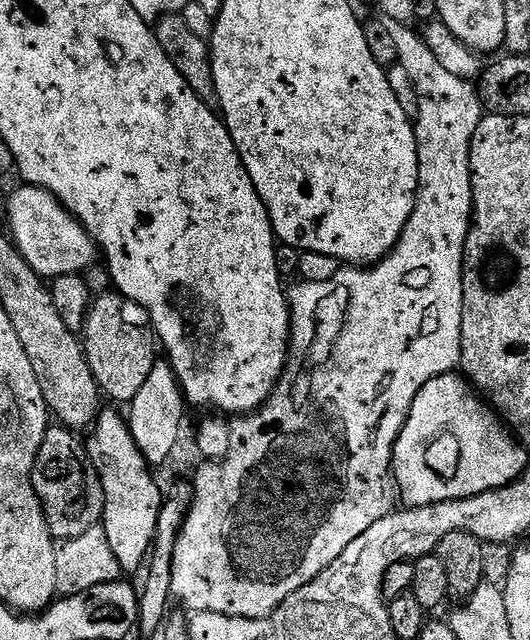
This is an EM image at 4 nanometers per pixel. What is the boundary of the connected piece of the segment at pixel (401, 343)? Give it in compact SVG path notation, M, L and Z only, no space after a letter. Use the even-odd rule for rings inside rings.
M381 18L384 23L384 28L394 36L396 42L396 55L399 62L405 70L408 71L409 78L412 79L412 84L416 89L416 95L419 97L419 115L414 121L414 134L416 135L416 196L414 198L414 213L408 219L408 223L404 227L404 231L400 235L400 239L394 245L394 252L387 253L381 261L371 264L369 267L342 267L339 268L336 275L332 275L332 279L324 279L324 283L312 283L311 281L299 280L298 285L289 286L288 300L290 302L290 351L286 367L282 371L281 377L278 378L274 385L273 391L261 407L255 409L253 413L247 413L239 416L238 421L230 425L231 431L231 449L228 451L225 458L221 461L213 463L202 463L198 469L198 474L192 477L194 486L194 502L190 504L190 514L186 516L184 527L178 536L178 542L174 548L174 558L172 559L172 597L175 602L178 601L183 610L190 613L219 613L220 615L228 615L229 617L243 617L244 619L260 619L261 617L269 617L280 607L280 603L284 603L284 599L288 599L288 595L292 595L296 591L300 591L300 587L304 587L308 583L312 583L312 579L316 579L316 575L320 575L320 571L324 571L332 563L336 563L336 559L340 559L340 555L344 555L344 547L348 547L348 543L353 543L355 539L360 539L360 535L364 535L364 531L368 531L368 527L372 527L372 523L376 523L380 519L384 519L396 509L396 486L394 484L394 475L392 466L394 463L394 444L400 435L400 431L404 427L404 423L410 418L410 408L416 399L416 395L420 395L420 391L424 387L424 383L428 383L432 379L436 379L445 373L453 373L461 366L462 363L462 316L464 315L464 283L462 282L462 264L464 263L464 243L468 239L468 231L472 214L474 212L474 196L472 195L472 183L470 182L470 148L472 147L472 135L476 131L476 127L481 123L484 116L482 101L478 97L478 90L473 84L464 79L460 79L456 75L451 75L446 68L440 63L440 59L436 59L436 55L432 55L430 45L425 41L421 32L410 25L404 23L396 23L396 19Z

